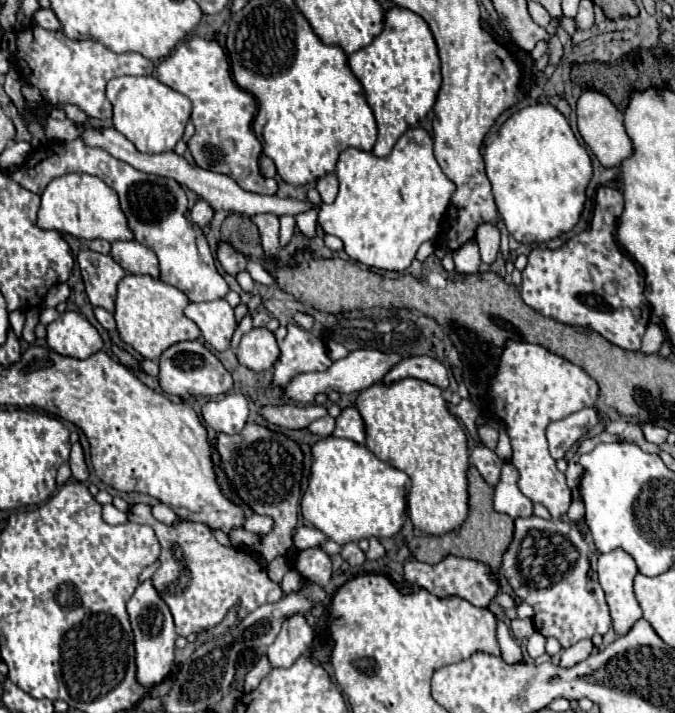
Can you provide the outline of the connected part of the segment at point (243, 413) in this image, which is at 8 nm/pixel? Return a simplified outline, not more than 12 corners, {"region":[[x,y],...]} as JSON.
{"region":[[242,393],[204,403],[202,417],[214,431],[240,433],[248,419]]}

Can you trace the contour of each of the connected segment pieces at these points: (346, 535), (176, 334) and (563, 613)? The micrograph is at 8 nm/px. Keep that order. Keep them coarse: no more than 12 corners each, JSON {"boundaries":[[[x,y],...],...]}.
{"boundaries":[[[338,437],[312,445],[302,515],[332,541],[392,537],[408,475]],[[126,275],[116,331],[140,357],[200,337],[182,291]],[[514,519],[500,575],[564,649],[606,635],[590,547],[562,519]]]}

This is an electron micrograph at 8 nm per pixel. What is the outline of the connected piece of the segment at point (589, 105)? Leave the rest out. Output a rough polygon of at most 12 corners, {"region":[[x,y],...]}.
{"region":[[594,89],[576,103],[578,133],[602,165],[632,155],[622,111]]}

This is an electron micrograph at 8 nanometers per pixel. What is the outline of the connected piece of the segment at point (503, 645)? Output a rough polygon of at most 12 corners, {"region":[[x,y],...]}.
{"region":[[498,621],[496,639],[502,657],[508,663],[522,661],[516,639],[508,633],[508,625]]}

